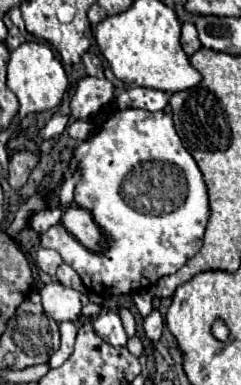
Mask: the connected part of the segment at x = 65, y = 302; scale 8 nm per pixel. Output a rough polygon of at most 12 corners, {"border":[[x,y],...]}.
{"border":[[58,280],[40,288],[42,306],[56,322],[78,320],[96,294],[76,292]]}

